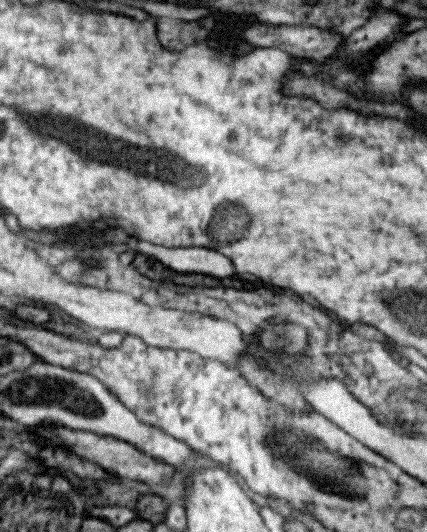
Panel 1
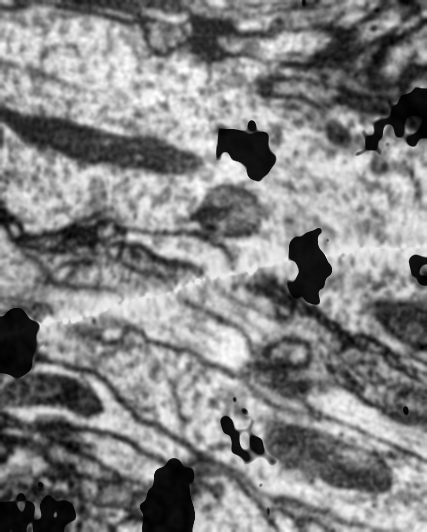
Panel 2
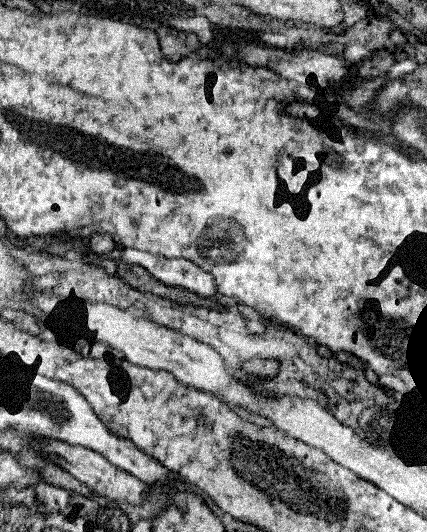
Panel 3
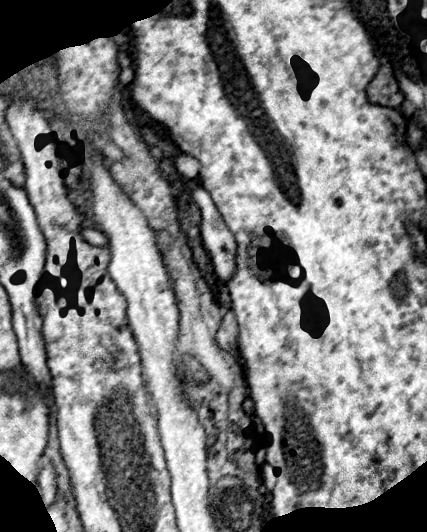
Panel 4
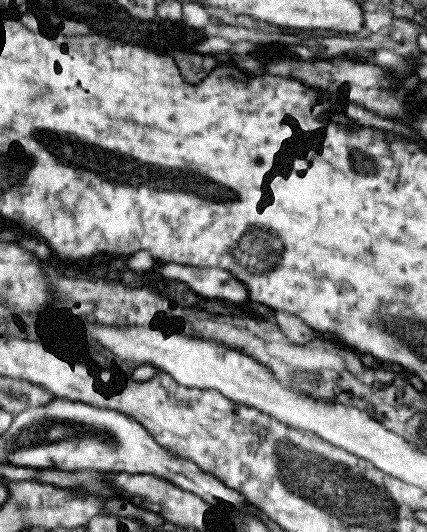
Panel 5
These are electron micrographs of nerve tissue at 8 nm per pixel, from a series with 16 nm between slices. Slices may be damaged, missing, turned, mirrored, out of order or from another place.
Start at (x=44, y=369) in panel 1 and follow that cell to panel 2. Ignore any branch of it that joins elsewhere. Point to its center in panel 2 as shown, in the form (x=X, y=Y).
(x=47, y=394)

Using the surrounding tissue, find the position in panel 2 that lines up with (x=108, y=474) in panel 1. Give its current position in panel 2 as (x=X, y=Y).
(x=106, y=473)

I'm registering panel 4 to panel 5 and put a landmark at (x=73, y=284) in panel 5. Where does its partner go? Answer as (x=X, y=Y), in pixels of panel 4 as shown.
(x=122, y=124)

